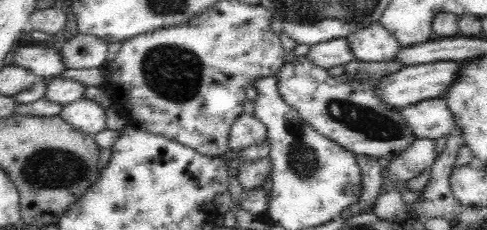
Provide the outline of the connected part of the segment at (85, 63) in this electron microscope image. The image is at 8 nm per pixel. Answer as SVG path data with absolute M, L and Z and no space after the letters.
M78 34L64 42L60 58L68 69L94 69L104 65L108 44L94 35Z

